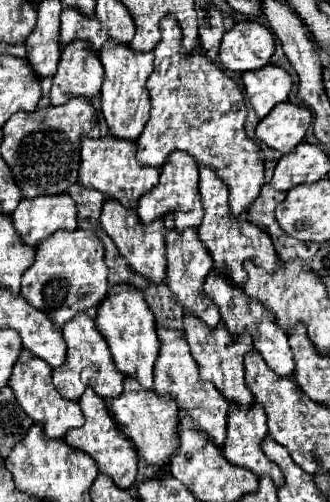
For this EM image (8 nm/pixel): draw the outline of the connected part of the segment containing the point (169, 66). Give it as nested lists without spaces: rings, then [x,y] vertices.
[[[174,16],[160,20],[162,38],[158,42],[154,72],[148,78],[148,92],[152,100],[150,118],[136,140],[136,158],[142,164],[160,168],[172,150],[184,150],[196,158],[198,164],[212,166],[230,190],[230,210],[234,216],[244,214],[252,200],[256,200],[264,186],[264,154],[256,140],[246,136],[246,104],[238,84],[214,66],[204,52],[180,50],[182,32]]]

